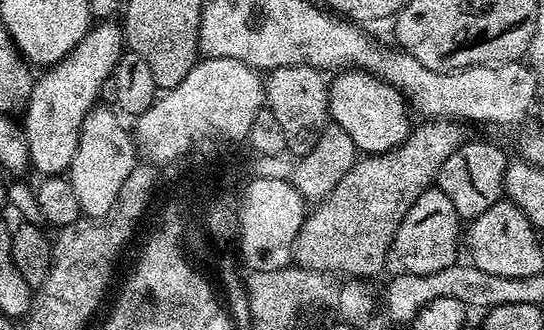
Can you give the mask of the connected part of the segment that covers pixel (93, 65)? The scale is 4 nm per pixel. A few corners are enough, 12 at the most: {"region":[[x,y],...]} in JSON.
{"region":[[99,22],[34,81],[30,167],[61,176],[114,77],[122,27]]}

